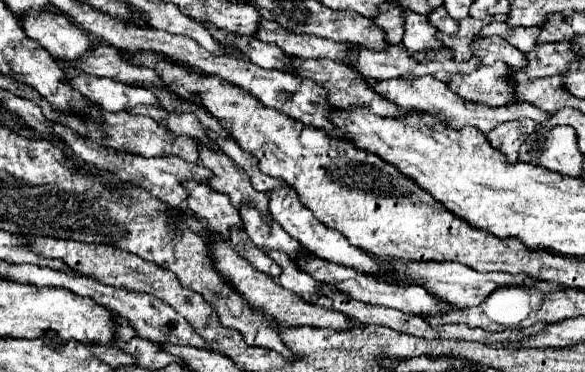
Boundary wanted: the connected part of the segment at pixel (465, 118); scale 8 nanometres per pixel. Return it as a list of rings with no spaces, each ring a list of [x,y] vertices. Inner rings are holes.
[[[433,75],[415,79],[405,83],[405,79],[387,79],[387,81],[377,81],[377,91],[381,91],[381,95],[385,95],[387,99],[393,99],[401,109],[415,109],[421,113],[427,113],[431,117],[435,117],[439,123],[453,127],[453,129],[463,129],[463,127],[475,127],[481,133],[489,133],[493,127],[505,123],[505,121],[515,121],[515,119],[533,119],[535,123],[547,123],[551,113],[545,113],[543,109],[535,107],[533,103],[511,103],[511,105],[503,105],[503,107],[485,107],[481,103],[473,103],[473,101],[465,101],[459,95],[455,95],[453,91],[449,91],[449,87],[445,87],[445,83],[437,81]]]

